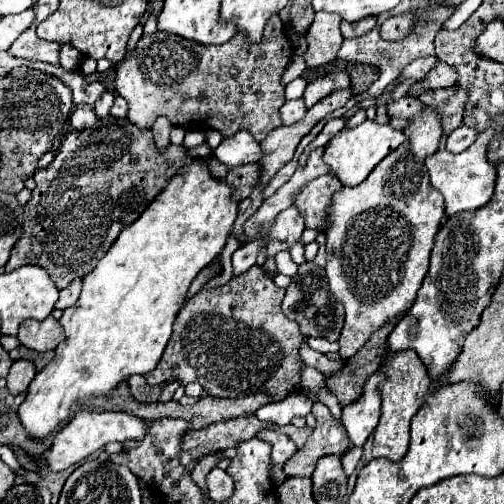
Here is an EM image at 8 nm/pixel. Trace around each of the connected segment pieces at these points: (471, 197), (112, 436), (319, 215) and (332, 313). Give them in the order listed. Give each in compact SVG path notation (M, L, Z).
M488 128L486 132L478 134L476 142L468 150L464 150L460 154L450 154L446 150L438 150L436 154L426 158L424 164L430 172L430 184L444 196L448 216L452 216L456 212L464 212L464 210L478 210L490 202L490 198L494 194L494 184L496 184L496 168L492 164L488 164L488 160L486 160L486 146L494 134L496 132L492 128Z
M80 410L54 438L54 444L52 444L50 452L46 454L48 468L50 470L66 470L66 468L82 462L92 452L104 448L108 442L120 442L120 444L124 444L128 440L140 442L146 436L148 428L150 428L150 422L140 420L138 416L132 416L126 412L86 412L86 410Z
M326 174L312 182L308 182L302 192L294 198L294 206L304 216L306 228L314 228L318 232L328 230L328 208L332 204L332 196L342 188L342 184Z
M304 262L296 276L292 276L290 286L286 288L286 296L282 300L282 312L298 322L300 332L304 332L306 338L310 336L322 336L330 342L338 340L340 332L342 332L342 324L344 324L344 310L342 304L334 302L328 298L328 284L326 284L326 274L324 268L316 266L314 262Z

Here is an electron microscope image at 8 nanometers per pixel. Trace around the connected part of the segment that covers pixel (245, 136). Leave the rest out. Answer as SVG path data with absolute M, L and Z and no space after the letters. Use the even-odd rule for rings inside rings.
M246 130L236 132L230 138L224 138L220 146L214 150L214 156L224 164L224 166L240 166L248 162L258 162L262 156L262 150L258 142L248 134Z

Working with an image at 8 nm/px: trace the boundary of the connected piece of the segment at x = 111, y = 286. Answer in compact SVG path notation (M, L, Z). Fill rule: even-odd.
M200 162L186 164L156 200L140 214L140 218L124 228L112 248L100 258L96 268L82 278L82 294L74 306L60 316L64 340L56 346L54 360L44 366L30 382L24 402L18 408L18 418L28 438L44 440L62 420L70 418L72 406L84 398L110 394L122 380L134 374L148 374L156 368L166 342L172 334L172 322L180 310L190 282L196 274L218 258L228 240L230 228L238 214L238 202L230 198L232 188L210 176Z

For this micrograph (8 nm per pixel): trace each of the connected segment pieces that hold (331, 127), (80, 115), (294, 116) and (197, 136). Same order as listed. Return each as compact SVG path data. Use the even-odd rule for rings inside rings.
M334 118L334 120L328 120L326 124L324 124L324 128L322 128L322 132L302 150L302 154L300 154L300 158L298 158L298 168L300 166L304 166L306 164L306 160L308 160L308 156L310 156L310 152L312 150L316 150L316 148L322 148L322 146L326 146L326 142L334 136L334 134L338 134L340 130L342 130L342 126L344 126L344 118Z
M78 104L70 116L70 122L76 130L92 128L92 124L96 124L96 114L88 104Z
M290 100L290 102L286 102L286 104L280 108L280 118L282 118L282 124L284 124L284 126L296 124L298 120L304 118L304 114L306 114L304 100Z
M186 130L186 136L184 136L184 148L194 148L198 144L206 142L206 136L202 130Z

